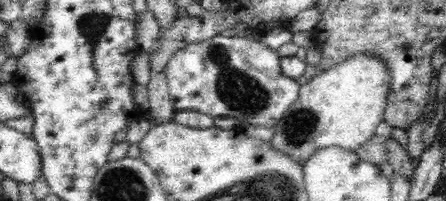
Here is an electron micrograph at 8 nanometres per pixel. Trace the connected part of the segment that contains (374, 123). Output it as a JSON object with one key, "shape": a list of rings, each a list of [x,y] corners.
{"shape":[[[360,51],[321,70],[308,83],[300,85],[298,98],[279,120],[272,145],[295,158],[299,164],[311,158],[316,148],[338,146],[357,150],[384,128],[385,109],[392,75],[380,53]]]}

